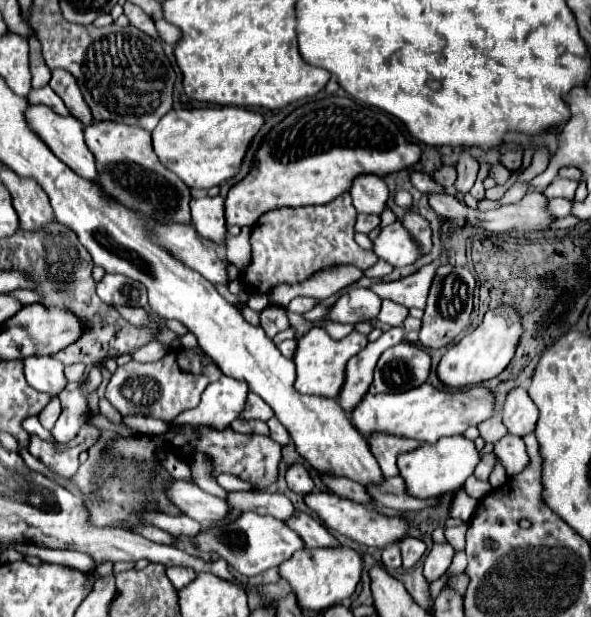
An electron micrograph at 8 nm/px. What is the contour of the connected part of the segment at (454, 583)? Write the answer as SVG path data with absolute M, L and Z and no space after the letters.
M462 572L462 574L452 574L452 576L448 576L446 588L456 590L460 596L464 596L464 594L466 594L466 588L468 588L468 576L466 576L464 572Z

